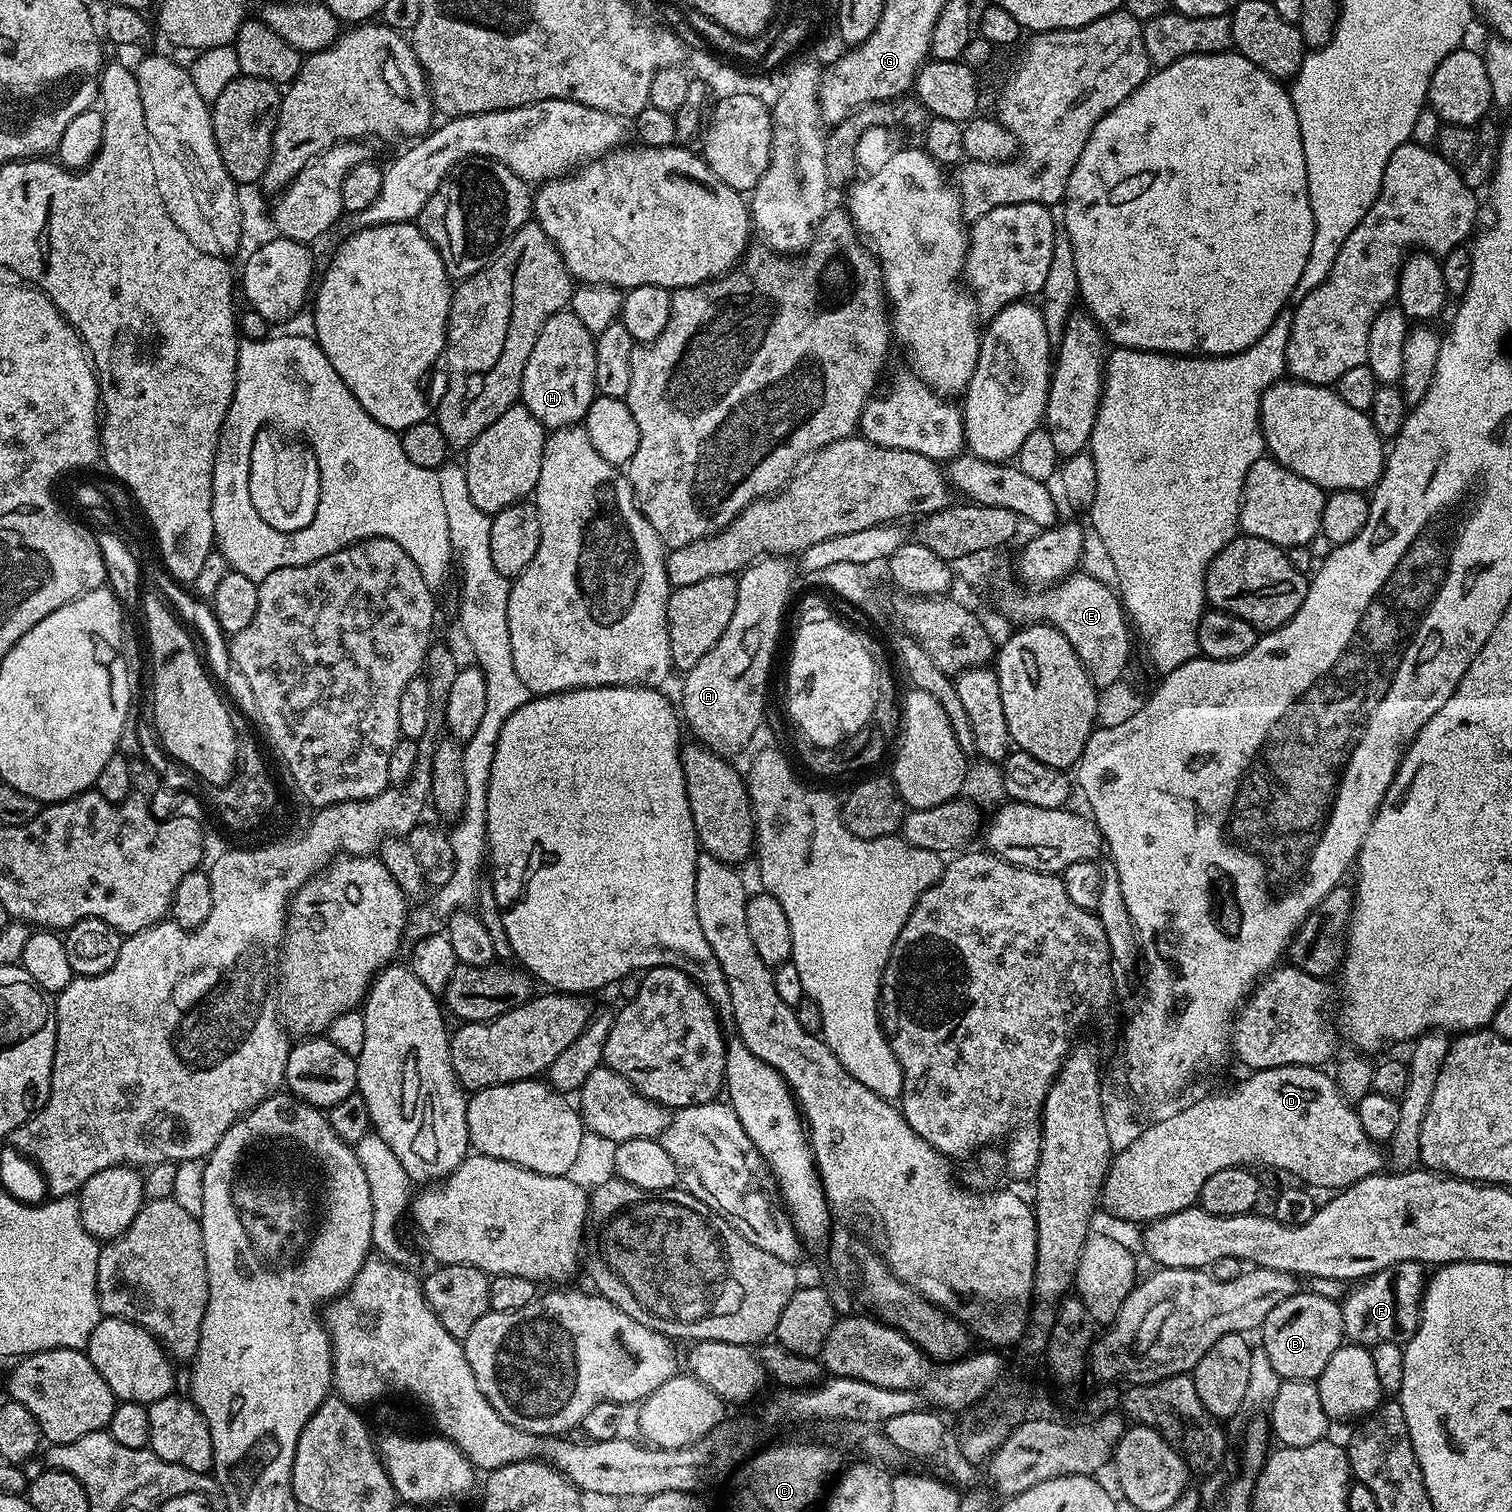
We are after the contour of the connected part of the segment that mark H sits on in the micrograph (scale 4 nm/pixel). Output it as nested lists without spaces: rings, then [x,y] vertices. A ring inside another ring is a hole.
[[[571,310],[554,313],[542,326],[538,342],[534,342],[530,358],[526,358],[526,370],[522,370],[520,400],[545,429],[571,428],[583,421],[590,402],[598,395],[594,382],[595,353],[596,336],[582,326]]]

